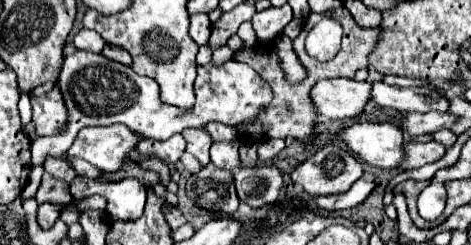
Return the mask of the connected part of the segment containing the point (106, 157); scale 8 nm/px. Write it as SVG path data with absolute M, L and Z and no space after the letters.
M122 124L82 128L68 150L70 158L82 158L104 172L116 172L140 136Z

